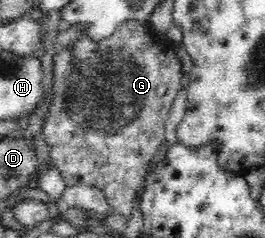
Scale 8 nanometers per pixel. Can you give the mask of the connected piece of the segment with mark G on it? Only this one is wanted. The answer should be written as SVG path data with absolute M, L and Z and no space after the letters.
M127 19L113 35L109 38L102 38L101 41L93 41L93 38L89 38L88 28L62 28L54 42L54 51L53 89L55 90L55 100L49 109L50 115L46 118L43 129L46 140L53 149L51 150L52 166L62 176L69 188L71 186L94 186L100 190L105 195L105 200L110 204L112 212L120 214L129 222L133 218L135 202L142 195L147 175L150 173L147 171L150 168L150 161L153 159L158 146L165 141L165 120L167 120L171 105L182 87L185 72L182 61L177 55L177 44L167 36L157 36L147 24L142 24L135 19Z

